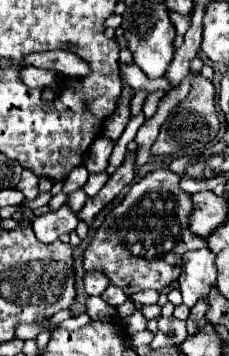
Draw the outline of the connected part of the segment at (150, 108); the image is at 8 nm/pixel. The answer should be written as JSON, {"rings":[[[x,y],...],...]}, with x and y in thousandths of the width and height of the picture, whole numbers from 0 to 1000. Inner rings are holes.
{"rings":[[[690,253],[690,258],[672,258],[672,264],[646,264],[646,275],[638,275],[638,287],[629,287],[629,303],[620,303],[638,331],[655,331],[655,326],[681,315],[690,287],[699,287],[699,253]]]}

